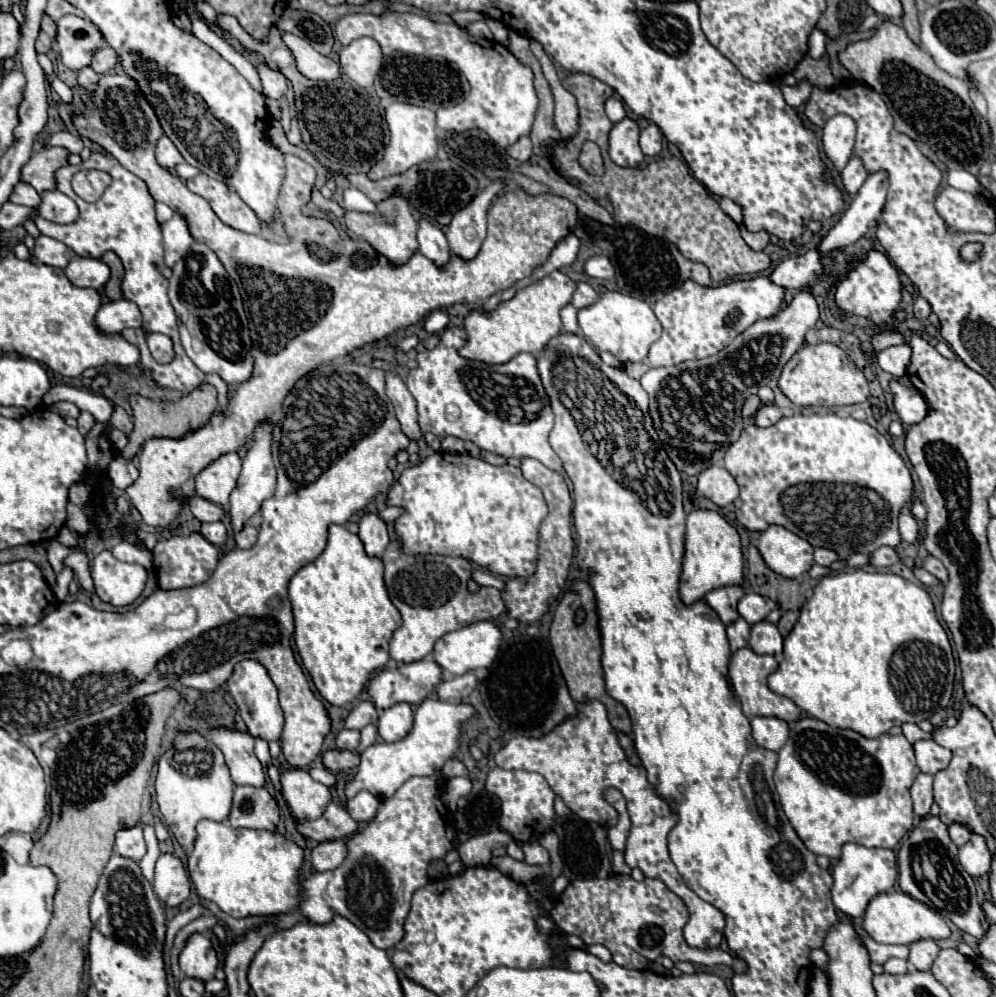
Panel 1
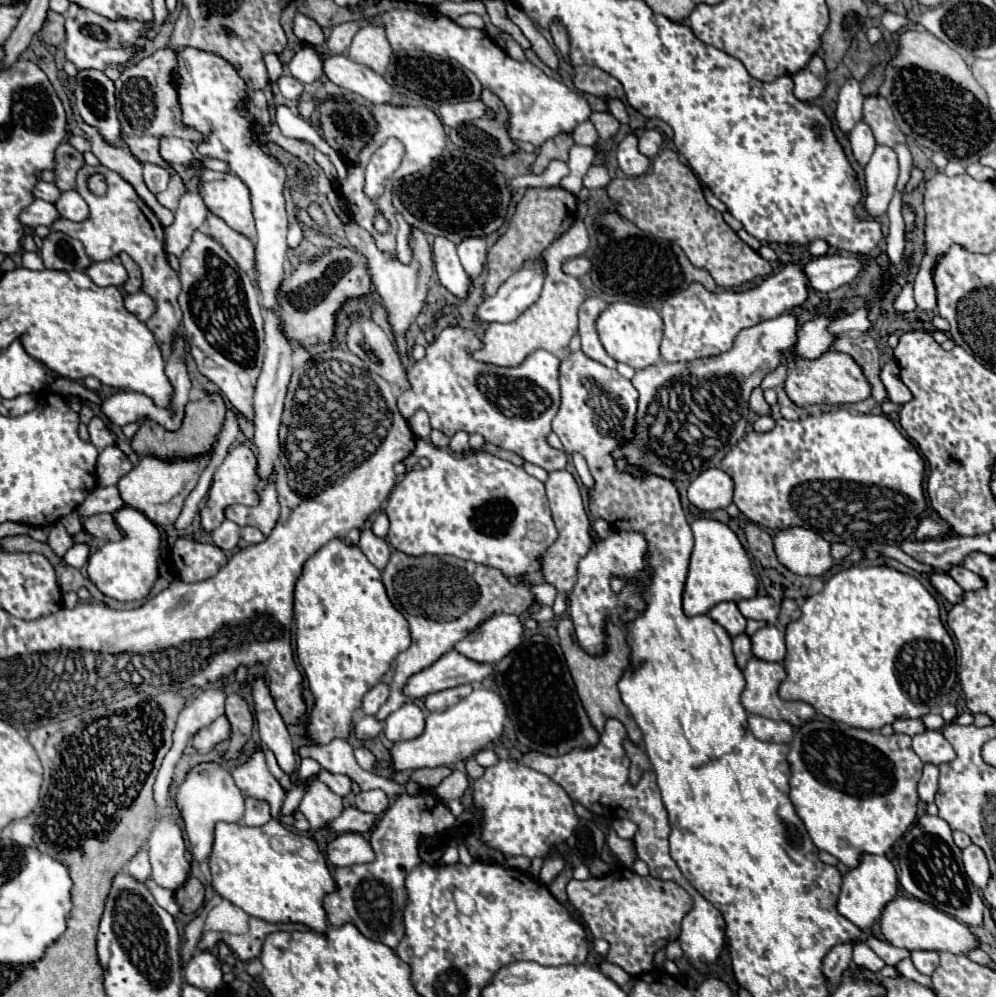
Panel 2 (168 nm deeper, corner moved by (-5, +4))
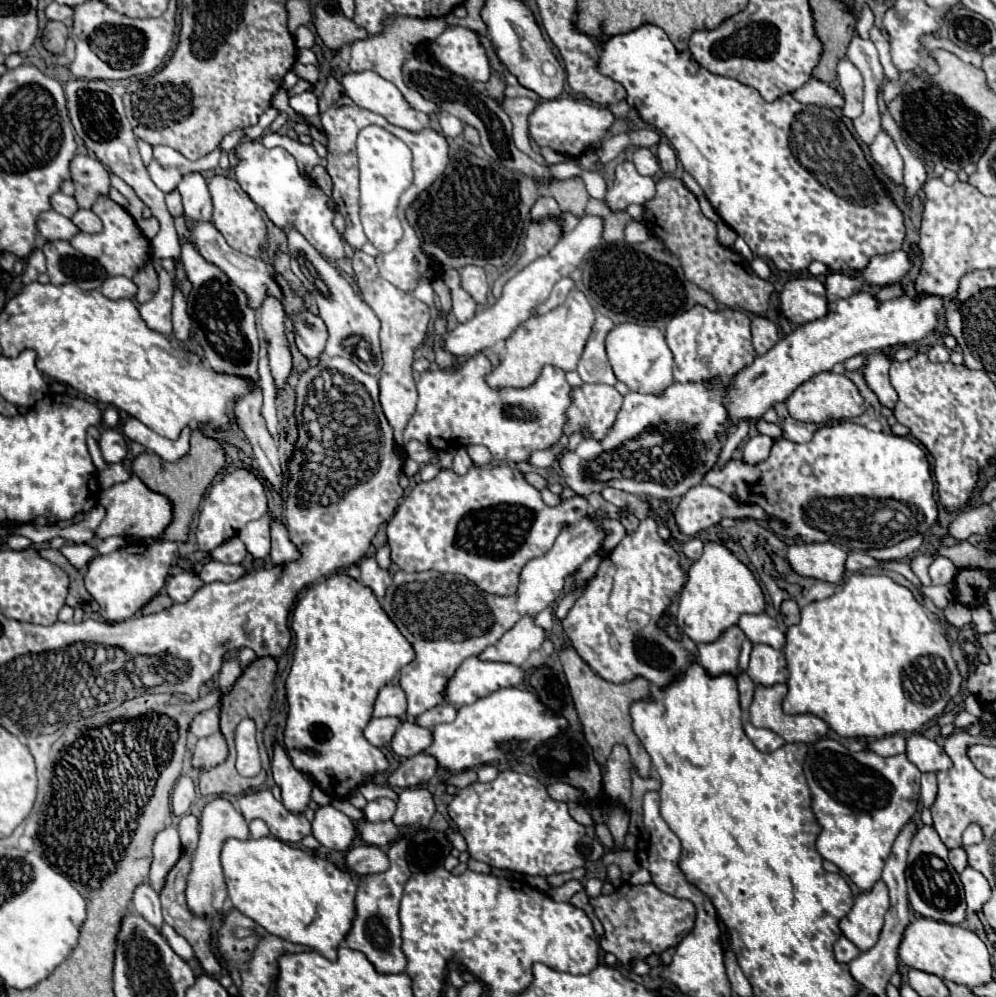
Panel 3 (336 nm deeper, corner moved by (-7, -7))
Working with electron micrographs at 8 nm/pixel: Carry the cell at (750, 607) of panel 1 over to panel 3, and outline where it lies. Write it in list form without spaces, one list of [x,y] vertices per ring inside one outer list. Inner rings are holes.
[[[767,613],[759,615],[743,615],[739,619],[739,629],[751,643],[771,645],[773,649],[781,649],[785,645],[785,635],[779,631],[777,621]]]

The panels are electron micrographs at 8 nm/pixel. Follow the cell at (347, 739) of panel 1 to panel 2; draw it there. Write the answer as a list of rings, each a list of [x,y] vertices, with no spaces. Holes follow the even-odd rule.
[[[361,716],[353,726],[353,734],[357,740],[373,740],[381,730],[383,722],[379,722],[375,716]]]

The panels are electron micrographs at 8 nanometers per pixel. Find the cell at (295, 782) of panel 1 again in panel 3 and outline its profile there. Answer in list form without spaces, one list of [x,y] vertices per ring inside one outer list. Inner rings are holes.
[[[333,805],[319,807],[315,811],[315,819],[311,825],[313,825],[313,837],[323,847],[333,851],[345,853],[351,847],[353,839],[357,837],[353,821]]]

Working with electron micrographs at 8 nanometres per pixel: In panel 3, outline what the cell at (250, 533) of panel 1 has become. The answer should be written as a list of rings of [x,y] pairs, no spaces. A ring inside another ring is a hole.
[[[263,515],[257,521],[249,521],[239,533],[247,551],[255,559],[265,559],[271,551],[271,521],[273,521],[271,515]]]

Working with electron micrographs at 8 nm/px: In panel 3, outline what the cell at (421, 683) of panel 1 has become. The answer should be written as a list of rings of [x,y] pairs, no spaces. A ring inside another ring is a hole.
[[[469,657],[463,661],[461,669],[449,681],[445,697],[451,705],[475,703],[481,697],[487,697],[499,689],[515,687],[527,677],[527,671],[511,663],[481,661],[479,657]]]

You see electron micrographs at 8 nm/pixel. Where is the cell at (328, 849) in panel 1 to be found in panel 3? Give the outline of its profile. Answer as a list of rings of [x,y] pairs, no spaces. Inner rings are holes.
[[[359,845],[351,847],[345,855],[345,863],[351,871],[369,875],[369,873],[383,873],[389,869],[389,857],[383,849],[375,845]]]

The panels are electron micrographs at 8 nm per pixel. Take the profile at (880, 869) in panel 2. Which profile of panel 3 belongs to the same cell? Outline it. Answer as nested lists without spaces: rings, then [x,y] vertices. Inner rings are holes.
[[[879,881],[871,891],[857,895],[849,915],[841,919],[843,935],[861,953],[869,951],[879,941],[887,909],[889,909],[889,893],[885,889],[885,883]]]

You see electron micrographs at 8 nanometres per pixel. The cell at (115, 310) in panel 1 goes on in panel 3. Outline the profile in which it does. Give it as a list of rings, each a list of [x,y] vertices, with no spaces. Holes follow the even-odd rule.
[[[153,259],[159,277],[159,291],[155,293],[155,297],[143,305],[139,305],[139,313],[143,317],[143,321],[163,333],[169,335],[171,333],[171,297],[173,297],[173,279],[171,275],[159,265],[159,259]]]

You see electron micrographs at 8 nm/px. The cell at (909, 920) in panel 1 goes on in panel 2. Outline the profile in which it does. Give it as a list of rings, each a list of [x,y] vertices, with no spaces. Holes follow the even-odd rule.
[[[895,896],[881,912],[881,932],[887,942],[897,948],[907,950],[935,950],[935,952],[953,952],[953,954],[967,954],[971,948],[977,946],[975,936],[971,934],[969,926],[957,922],[953,916],[925,904],[917,898]]]

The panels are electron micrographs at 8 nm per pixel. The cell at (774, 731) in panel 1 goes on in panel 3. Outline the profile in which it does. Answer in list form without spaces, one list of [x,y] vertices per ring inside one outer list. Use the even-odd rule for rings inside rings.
[[[745,723],[743,729],[745,729],[747,737],[751,739],[751,743],[753,743],[759,751],[775,751],[775,749],[779,749],[781,745],[785,745],[785,741],[783,741],[777,733],[769,731],[769,729],[759,729],[759,727],[753,727],[751,723]]]

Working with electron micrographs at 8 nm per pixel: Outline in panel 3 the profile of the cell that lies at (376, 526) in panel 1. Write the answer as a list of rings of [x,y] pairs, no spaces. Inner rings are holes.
[[[373,557],[361,559],[359,569],[361,569],[361,579],[359,579],[359,581],[361,581],[365,587],[369,587],[369,589],[373,591],[373,595],[381,601],[381,599],[385,597],[387,587],[391,585],[391,575],[389,575],[389,571],[381,569]]]

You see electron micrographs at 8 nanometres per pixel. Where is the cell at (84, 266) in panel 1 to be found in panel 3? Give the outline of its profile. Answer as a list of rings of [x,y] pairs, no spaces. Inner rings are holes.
[[[109,277],[109,281],[105,281],[105,285],[101,287],[101,293],[109,299],[133,299],[137,293],[137,285],[127,277]]]

